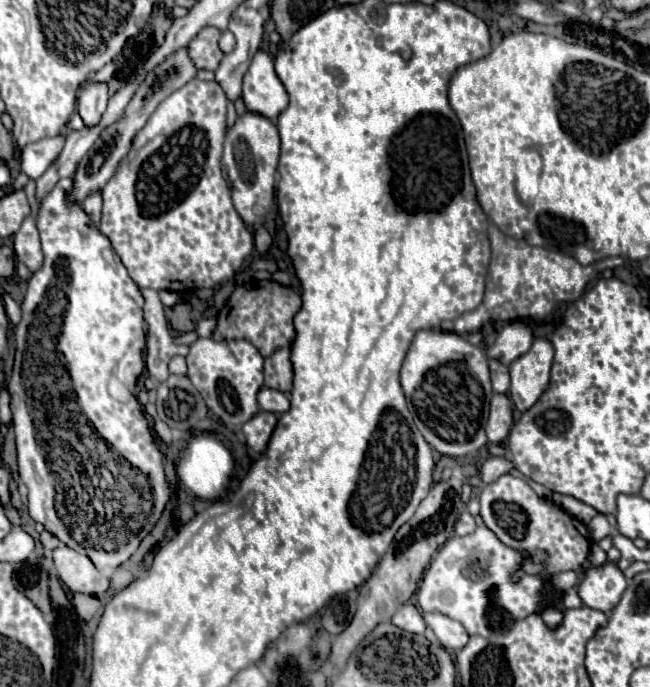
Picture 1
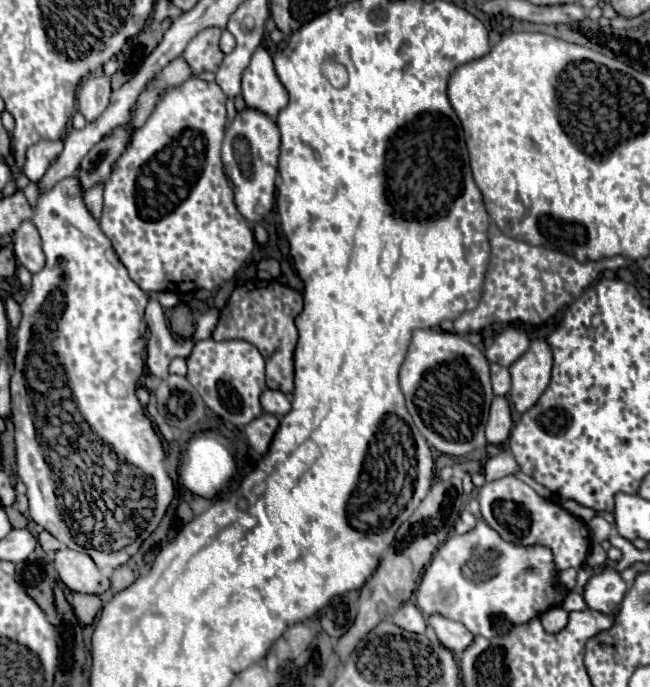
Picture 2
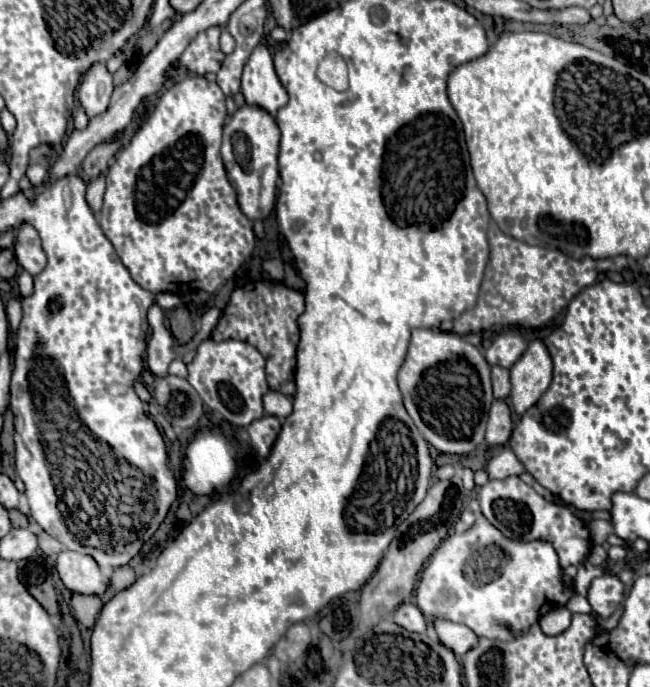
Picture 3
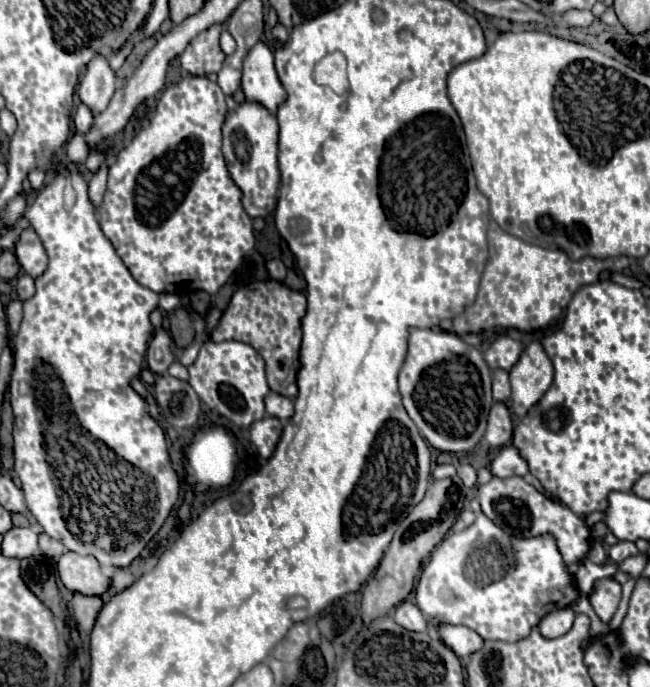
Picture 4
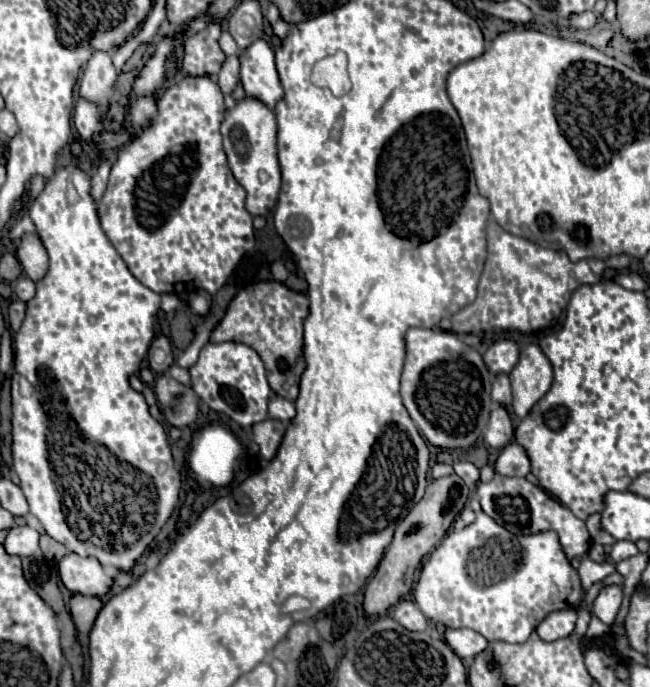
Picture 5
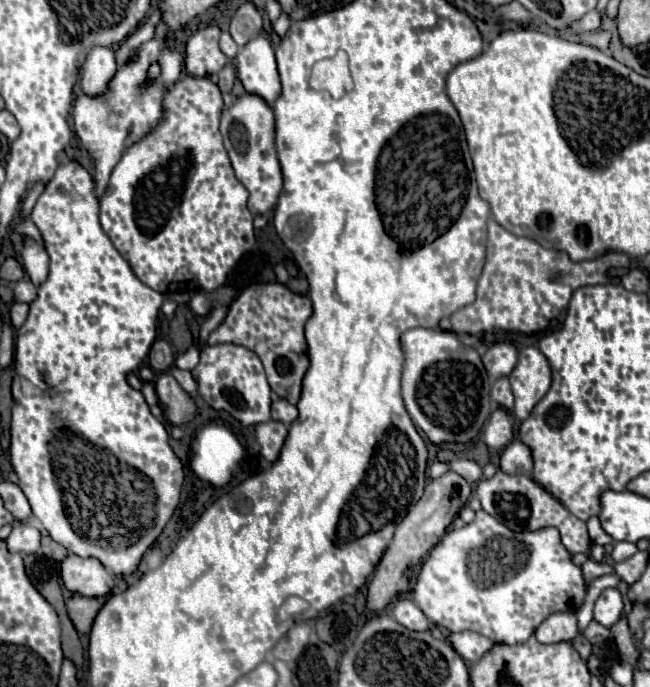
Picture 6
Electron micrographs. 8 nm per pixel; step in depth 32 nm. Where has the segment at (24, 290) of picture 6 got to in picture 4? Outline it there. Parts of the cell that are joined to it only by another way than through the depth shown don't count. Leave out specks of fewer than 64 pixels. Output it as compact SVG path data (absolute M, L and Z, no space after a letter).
M20 274L18 282L16 282L16 292L20 300L26 300L34 294L34 280L28 274Z

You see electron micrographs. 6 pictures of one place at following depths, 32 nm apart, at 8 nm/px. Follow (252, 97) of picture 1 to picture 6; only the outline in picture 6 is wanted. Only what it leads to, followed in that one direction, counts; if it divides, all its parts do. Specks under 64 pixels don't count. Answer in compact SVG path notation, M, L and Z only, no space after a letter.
M264 36L250 40L236 56L238 76L248 94L256 94L266 104L274 104L280 96L280 76L270 42Z

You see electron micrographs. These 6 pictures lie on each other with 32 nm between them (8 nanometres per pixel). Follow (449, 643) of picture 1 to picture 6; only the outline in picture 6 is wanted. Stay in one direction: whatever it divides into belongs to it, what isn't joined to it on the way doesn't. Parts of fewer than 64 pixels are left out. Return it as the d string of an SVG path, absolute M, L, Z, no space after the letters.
M464 630L464 632L452 632L448 636L452 648L456 650L458 656L462 656L466 662L474 664L484 652L488 652L488 648L492 648L492 640L488 640L486 636L480 636L478 632L470 632L470 630Z

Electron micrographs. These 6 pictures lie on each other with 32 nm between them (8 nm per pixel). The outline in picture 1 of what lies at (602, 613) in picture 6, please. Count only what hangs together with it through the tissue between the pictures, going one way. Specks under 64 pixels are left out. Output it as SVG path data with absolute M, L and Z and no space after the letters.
M606 562L598 568L588 568L584 578L578 582L578 596L584 606L602 610L608 614L618 602L626 588L626 578L614 562Z

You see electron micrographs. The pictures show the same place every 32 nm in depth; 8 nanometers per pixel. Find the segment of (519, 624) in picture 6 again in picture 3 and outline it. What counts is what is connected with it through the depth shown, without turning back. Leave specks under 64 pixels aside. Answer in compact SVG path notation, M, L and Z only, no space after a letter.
M482 514L468 532L450 534L444 544L436 548L416 588L416 604L424 616L444 616L444 620L466 624L476 636L496 640L510 640L514 634L524 632L524 628L530 628L546 612L564 606L570 596L572 588L562 580L562 568L556 560L552 544L540 540L532 544L508 540L496 528L492 528Z

